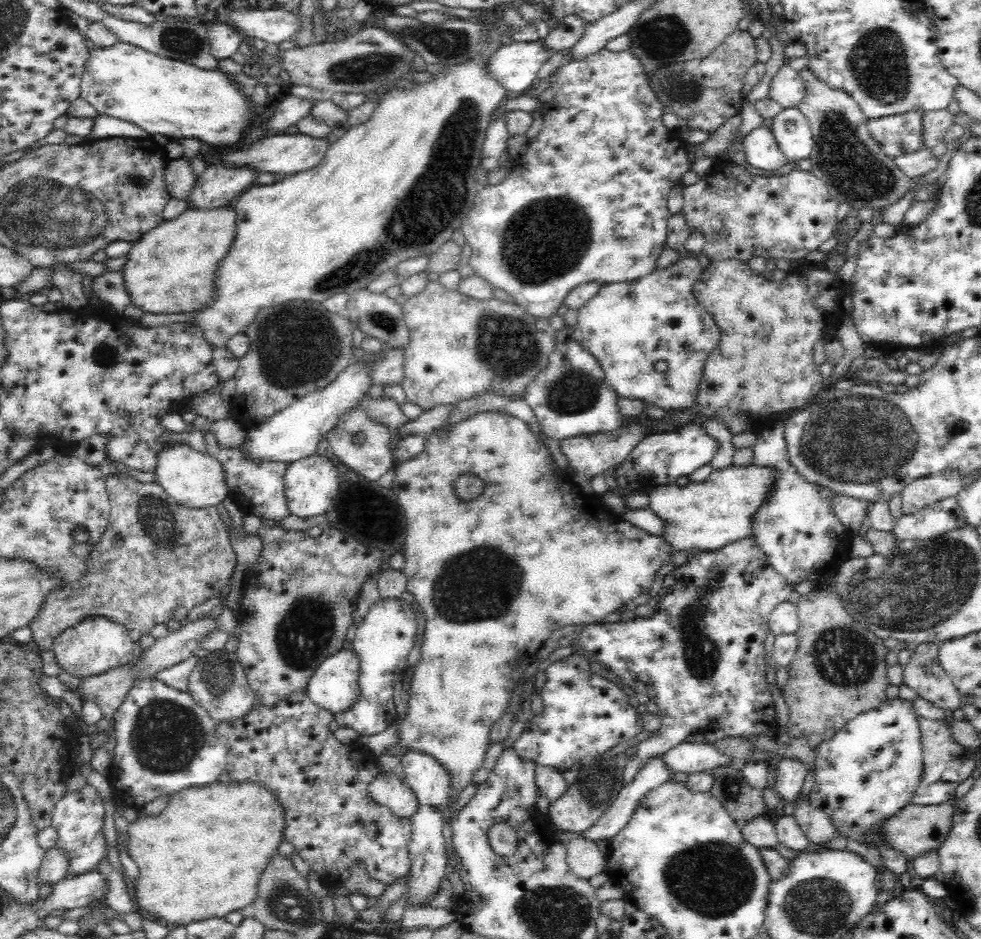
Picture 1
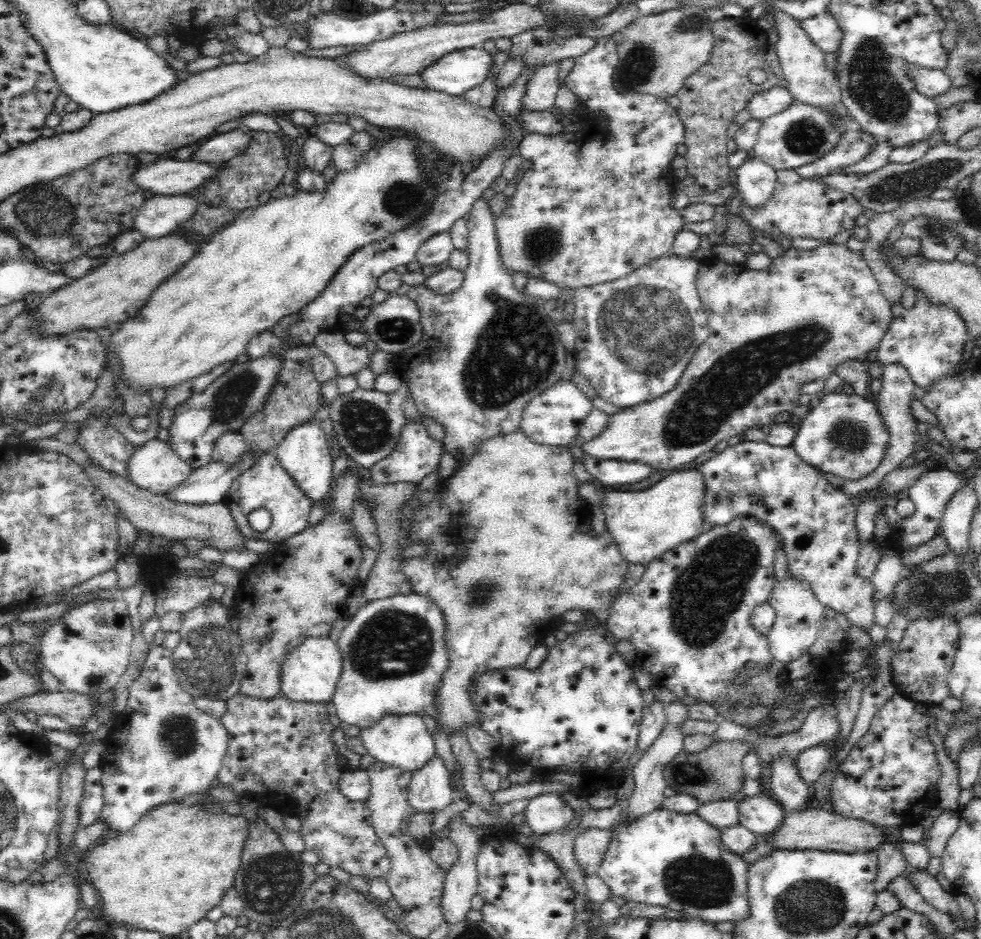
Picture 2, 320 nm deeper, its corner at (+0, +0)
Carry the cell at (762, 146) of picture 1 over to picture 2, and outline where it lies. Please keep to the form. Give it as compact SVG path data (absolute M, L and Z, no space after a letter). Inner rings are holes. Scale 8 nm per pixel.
M750 158L736 170L737 192L743 204L751 209L759 209L770 201L777 186L776 171L763 160Z

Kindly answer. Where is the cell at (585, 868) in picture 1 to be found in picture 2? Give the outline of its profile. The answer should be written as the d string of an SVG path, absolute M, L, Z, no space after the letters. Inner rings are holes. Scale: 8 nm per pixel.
M588 828L584 832L578 832L574 836L572 844L573 853L579 866L590 873L594 872L606 854L610 841L610 829Z

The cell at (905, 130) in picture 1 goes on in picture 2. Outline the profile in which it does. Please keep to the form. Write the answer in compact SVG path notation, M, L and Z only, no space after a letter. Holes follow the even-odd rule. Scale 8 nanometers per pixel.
M854 127L847 129L842 140L832 152L819 157L811 164L804 164L793 169L803 180L822 178L830 174L843 172L846 168L854 166L860 159L865 158L874 147L877 140L867 132Z

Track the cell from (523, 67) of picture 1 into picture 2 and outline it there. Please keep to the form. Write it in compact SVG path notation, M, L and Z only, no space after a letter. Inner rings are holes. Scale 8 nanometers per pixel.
M482 47L463 48L454 52L449 52L442 56L436 63L432 63L418 77L424 81L424 88L443 92L452 96L463 96L471 88L486 80L488 70L494 66L494 59Z

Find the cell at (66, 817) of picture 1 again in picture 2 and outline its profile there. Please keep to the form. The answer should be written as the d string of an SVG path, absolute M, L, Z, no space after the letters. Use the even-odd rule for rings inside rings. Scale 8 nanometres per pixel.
M99 767L86 773L82 802L79 805L79 823L82 827L90 826L102 814L105 800L101 776L102 770Z

